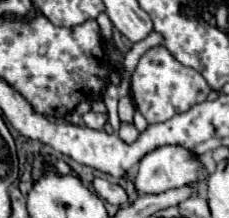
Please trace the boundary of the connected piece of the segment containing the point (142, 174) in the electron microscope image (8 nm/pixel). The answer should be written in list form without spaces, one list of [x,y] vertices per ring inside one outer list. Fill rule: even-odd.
[[[163,145],[139,161],[135,187],[139,193],[163,193],[205,181],[209,175],[203,161],[183,145]]]

